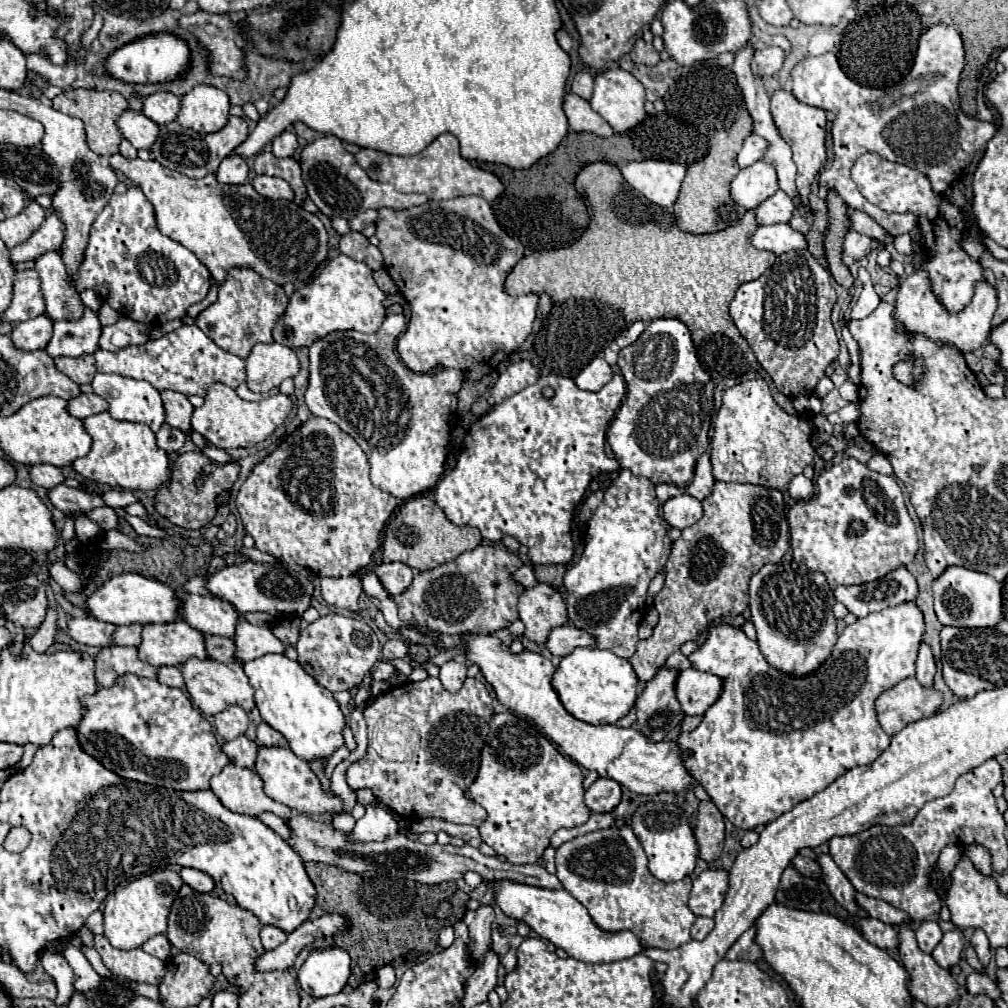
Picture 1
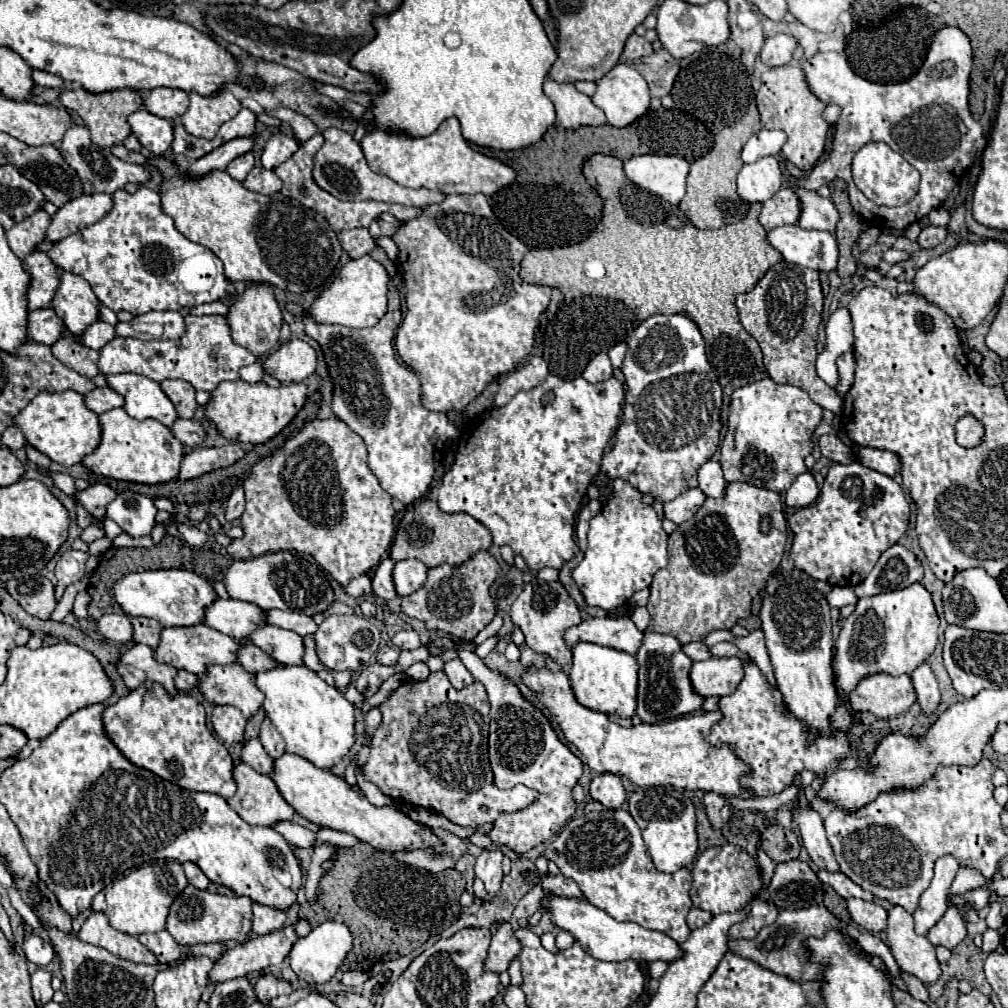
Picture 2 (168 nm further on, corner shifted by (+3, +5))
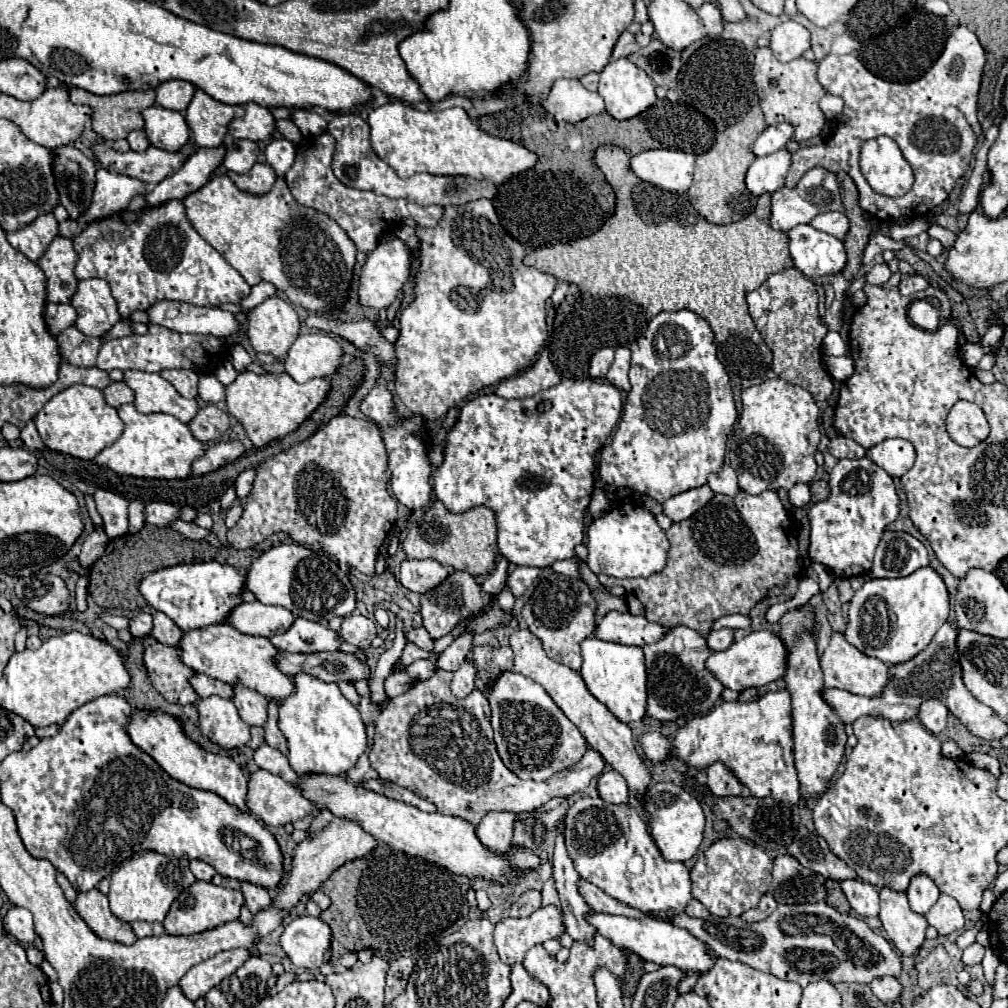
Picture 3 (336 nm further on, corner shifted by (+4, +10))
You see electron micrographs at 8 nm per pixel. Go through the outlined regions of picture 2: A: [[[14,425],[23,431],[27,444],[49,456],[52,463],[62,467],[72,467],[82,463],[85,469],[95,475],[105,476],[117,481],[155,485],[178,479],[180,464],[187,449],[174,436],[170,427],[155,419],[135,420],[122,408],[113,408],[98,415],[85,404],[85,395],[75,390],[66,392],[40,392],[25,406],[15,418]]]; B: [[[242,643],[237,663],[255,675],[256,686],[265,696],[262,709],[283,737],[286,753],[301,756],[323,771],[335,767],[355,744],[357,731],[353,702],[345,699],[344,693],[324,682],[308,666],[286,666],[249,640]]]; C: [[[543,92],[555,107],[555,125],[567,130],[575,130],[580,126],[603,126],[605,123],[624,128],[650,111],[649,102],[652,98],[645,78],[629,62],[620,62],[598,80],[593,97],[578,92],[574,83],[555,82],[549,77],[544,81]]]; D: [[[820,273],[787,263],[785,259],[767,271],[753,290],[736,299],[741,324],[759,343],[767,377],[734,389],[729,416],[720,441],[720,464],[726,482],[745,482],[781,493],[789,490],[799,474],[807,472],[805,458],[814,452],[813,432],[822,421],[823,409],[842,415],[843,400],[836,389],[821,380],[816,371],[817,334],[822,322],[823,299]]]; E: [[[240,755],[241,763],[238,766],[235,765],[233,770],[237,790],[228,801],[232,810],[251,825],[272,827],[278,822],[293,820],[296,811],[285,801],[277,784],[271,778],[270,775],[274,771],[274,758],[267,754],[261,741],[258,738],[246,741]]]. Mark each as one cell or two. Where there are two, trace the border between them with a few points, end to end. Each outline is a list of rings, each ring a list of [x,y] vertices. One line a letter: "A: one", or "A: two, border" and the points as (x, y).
A: two, border (99, 415), (100, 442), (82, 462)
B: two, border (285, 666), (272, 667), (253, 674)
C: two, border (592, 97), (591, 100), (602, 111), (608, 122)
D: two, border (767, 376), (778, 383), (788, 383), (800, 387), (824, 408)
E: two, border (241, 763), (248, 763), (255, 770), (269, 776)

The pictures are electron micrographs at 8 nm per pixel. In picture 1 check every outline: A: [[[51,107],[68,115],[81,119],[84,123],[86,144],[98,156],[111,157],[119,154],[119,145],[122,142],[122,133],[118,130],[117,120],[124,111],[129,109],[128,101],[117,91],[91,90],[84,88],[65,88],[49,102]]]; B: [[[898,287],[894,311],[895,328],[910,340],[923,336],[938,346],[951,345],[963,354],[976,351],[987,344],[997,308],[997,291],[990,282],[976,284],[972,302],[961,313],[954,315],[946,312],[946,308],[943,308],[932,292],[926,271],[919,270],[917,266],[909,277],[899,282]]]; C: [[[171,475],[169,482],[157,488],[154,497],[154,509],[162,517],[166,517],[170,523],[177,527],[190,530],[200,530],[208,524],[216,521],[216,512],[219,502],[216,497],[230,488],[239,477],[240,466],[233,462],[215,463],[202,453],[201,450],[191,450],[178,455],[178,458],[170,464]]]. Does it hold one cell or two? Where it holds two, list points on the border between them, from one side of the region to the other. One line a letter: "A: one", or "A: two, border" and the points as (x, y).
A: one
B: one
C: one

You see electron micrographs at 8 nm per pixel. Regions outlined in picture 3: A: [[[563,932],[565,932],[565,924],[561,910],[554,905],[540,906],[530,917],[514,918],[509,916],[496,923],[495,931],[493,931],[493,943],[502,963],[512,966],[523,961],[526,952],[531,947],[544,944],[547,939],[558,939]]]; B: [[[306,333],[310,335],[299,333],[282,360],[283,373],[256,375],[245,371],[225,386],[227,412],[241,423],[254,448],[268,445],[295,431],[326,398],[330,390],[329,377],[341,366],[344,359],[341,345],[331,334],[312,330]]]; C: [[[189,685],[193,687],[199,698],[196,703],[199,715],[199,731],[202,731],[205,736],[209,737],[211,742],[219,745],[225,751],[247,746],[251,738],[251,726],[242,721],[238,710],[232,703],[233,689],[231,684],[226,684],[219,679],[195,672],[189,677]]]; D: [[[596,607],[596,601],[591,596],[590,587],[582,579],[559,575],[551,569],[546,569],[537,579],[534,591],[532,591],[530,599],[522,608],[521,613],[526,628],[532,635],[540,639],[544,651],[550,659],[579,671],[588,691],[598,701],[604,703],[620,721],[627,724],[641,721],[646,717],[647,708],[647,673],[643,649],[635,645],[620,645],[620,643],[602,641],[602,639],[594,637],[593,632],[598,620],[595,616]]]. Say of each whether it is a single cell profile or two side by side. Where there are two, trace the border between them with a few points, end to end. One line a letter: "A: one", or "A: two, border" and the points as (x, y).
A: one
B: two, border (284, 372), (300, 383), (313, 376), (328, 378)
C: two, border (199, 699), (211, 694), (230, 699)
D: two, border (592, 636), (588, 636), (580, 644), (582, 662), (579, 670)

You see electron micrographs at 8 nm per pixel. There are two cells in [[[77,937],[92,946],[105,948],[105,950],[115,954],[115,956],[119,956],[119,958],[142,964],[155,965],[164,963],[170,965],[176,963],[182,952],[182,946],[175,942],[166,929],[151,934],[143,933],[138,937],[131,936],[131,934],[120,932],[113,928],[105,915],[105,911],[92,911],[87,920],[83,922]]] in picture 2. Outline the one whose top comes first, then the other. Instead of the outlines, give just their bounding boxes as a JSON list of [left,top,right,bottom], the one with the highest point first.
[[77,911,158,965],[138,929,182,965]]

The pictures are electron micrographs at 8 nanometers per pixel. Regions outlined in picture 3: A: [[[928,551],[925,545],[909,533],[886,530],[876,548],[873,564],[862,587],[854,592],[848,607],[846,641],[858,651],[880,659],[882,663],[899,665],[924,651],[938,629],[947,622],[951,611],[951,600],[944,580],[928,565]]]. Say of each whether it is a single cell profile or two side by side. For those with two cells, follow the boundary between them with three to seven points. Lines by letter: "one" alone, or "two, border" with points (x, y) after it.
A: two, border (928, 566), (922, 566), (906, 576), (894, 578), (866, 576)

